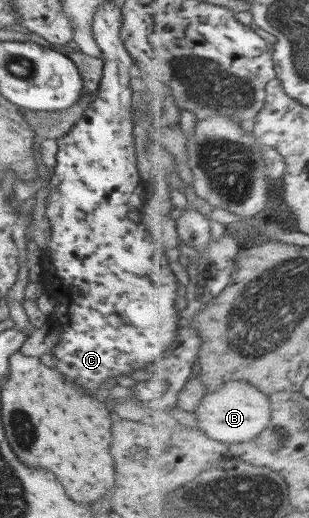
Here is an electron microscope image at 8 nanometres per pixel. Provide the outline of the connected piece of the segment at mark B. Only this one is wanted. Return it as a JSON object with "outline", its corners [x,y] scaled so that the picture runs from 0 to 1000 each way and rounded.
{"outline":[[[757,732],[715,741],[706,753],[663,759],[641,795],[625,801],[634,820],[676,846],[728,857],[777,857],[783,849],[825,847],[874,819],[883,784],[871,759],[845,755],[819,739],[790,732]]]}

